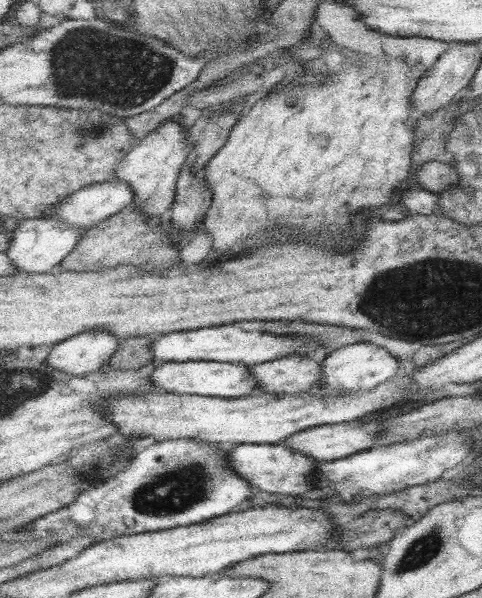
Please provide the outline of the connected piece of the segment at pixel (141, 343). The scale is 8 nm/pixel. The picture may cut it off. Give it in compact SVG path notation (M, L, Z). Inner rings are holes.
M154 336L128 337L120 341L120 348L107 363L110 369L141 369L154 361L152 346Z

